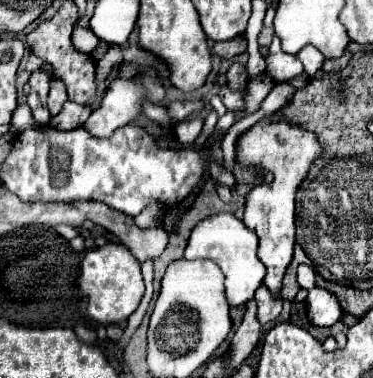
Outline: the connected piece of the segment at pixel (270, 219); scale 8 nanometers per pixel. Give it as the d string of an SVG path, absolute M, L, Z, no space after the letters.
M266 115L258 123L252 125L252 129L246 129L236 139L236 159L242 167L250 169L262 169L264 173L272 173L270 183L256 183L248 195L246 195L246 207L244 207L244 219L242 223L252 229L260 239L258 257L266 265L268 273L264 279L264 285L272 293L280 293L282 277L286 273L286 267L292 261L292 247L294 247L294 233L296 233L296 219L294 219L294 199L296 193L306 179L312 163L322 155L322 145L318 137L300 125L288 123L284 117L274 119L272 115Z

